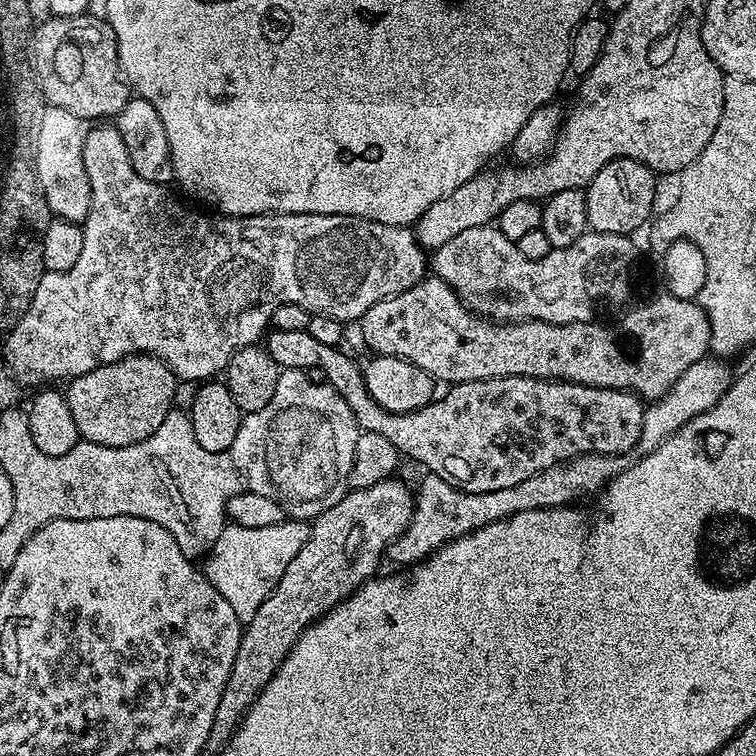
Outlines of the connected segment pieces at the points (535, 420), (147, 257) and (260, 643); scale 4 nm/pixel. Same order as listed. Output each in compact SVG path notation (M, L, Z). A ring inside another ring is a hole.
M307 330L269 331L266 347L282 370L322 367L327 383L350 406L361 430L382 434L382 438L394 442L401 457L417 460L431 475L464 492L506 490L506 486L518 486L518 482L586 452L603 456L631 453L644 425L646 404L633 392L538 380L535 376L467 380L451 385L445 396L437 395L418 410L387 412L370 398L361 365L356 365L347 351L322 346Z
M100 122L88 128L86 138L82 140L80 165L86 170L86 178L90 184L90 208L88 217L82 221L84 229L82 254L78 257L78 262L70 266L70 270L44 272L30 306L12 324L13 332L9 334L8 341L4 344L3 363L9 373L24 386L34 380L64 382L103 364L118 362L124 356L135 356L138 352L147 352L148 355L157 356L162 362L166 362L166 366L170 366L172 373L181 381L208 382L215 377L212 376L215 372L223 373L227 369L230 358L238 350L261 343L262 337L269 331L272 315L274 310L278 310L278 306L297 304L313 316L329 316L341 322L359 321L360 317L366 314L366 310L370 310L370 306L382 302L387 296L393 296L402 290L410 290L410 286L414 286L426 276L426 249L416 240L415 231L402 224L383 224L361 216L309 212L277 212L266 216L225 216L209 214L207 211L195 212L194 209L187 208L178 197L171 196L165 185L150 182L138 174L135 164L130 162L126 140L122 138L120 129L112 122Z
M400 478L383 480L374 486L354 488L347 492L330 510L318 514L312 521L306 538L306 546L294 554L290 566L286 566L286 574L278 578L278 586L266 598L266 602L258 607L257 613L243 625L240 634L240 649L234 654L234 666L230 670L230 678L226 678L226 690L222 690L222 699L218 702L218 711L214 714L214 726L210 726L207 751L212 754L219 753L220 749L228 743L248 707L258 698L260 691L270 682L270 678L282 666L287 658L288 651L294 646L296 639L308 629L309 624L325 616L335 605L340 604L345 597L354 590L361 588L367 580L377 575L380 559L385 559L389 546L396 541L398 534L406 530L412 512L416 509L414 492L411 487L400 481Z

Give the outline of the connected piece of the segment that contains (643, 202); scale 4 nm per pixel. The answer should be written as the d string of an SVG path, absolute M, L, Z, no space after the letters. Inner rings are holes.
M630 158L602 166L584 192L589 229L622 236L635 233L635 228L642 227L644 223L645 227L653 215L652 207L656 204L656 180L657 173L651 172L642 162L634 162Z

